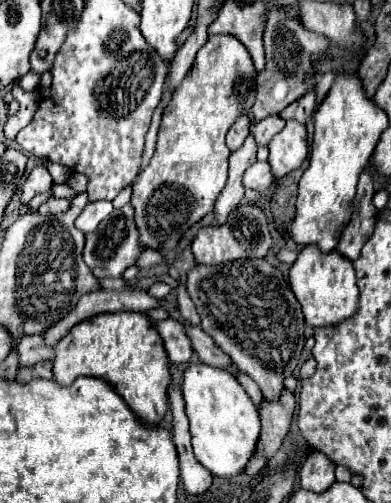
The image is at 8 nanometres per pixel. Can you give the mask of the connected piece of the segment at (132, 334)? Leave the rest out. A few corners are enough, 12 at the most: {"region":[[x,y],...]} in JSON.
{"region":[[98,314],[54,346],[54,380],[110,382],[146,424],[172,382],[156,326]]}

